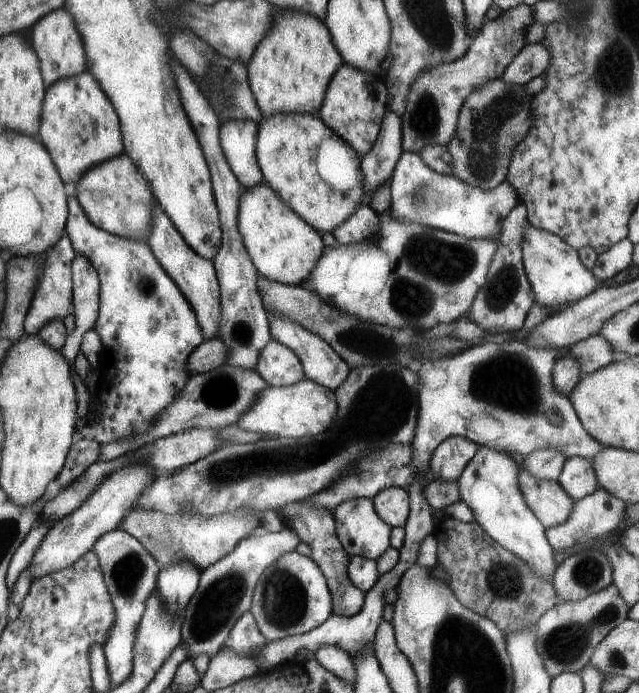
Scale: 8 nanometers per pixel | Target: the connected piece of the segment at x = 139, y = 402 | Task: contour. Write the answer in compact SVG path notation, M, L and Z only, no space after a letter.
M71 190L67 200L69 214L65 232L69 235L75 252L84 254L92 262L99 279L100 312L96 326L92 329L98 332L104 346L98 370L98 390L94 399L96 414L76 435L77 438L90 439L101 445L118 440L124 442L130 440L130 436L134 436L136 432L148 430L148 426L152 426L154 418L162 412L162 408L172 402L176 392L188 380L188 374L180 374L186 362L184 358L188 358L188 354L204 340L204 336L186 296L156 260L146 241L121 237L93 226L92 222L84 217L83 209Z

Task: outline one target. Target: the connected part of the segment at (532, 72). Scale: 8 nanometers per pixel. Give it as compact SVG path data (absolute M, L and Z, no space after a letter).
M544 44L526 45L518 54L514 54L512 62L504 70L500 80L504 80L506 84L523 86L544 74L548 66L550 66L550 52L546 50Z

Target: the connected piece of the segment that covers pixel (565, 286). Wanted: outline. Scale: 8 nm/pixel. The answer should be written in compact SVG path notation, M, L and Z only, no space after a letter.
M526 222L524 226L522 256L527 279L534 292L534 303L548 310L556 310L556 308L575 303L588 296L604 282L604 275L598 269L588 270L582 264L578 250L574 250L559 236L536 228L530 222Z

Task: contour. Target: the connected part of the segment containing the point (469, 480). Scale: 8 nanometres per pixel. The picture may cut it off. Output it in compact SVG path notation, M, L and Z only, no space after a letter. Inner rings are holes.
M479 446L472 460L466 464L460 478L456 480L460 501L465 502L473 512L475 522L484 530L484 533L499 543L505 550L522 558L526 565L531 567L539 577L544 577L552 583L552 576L555 568L553 552L545 536L544 526L535 517L535 514L528 508L525 497L520 492L518 484L519 464L504 451L491 449L490 447Z

